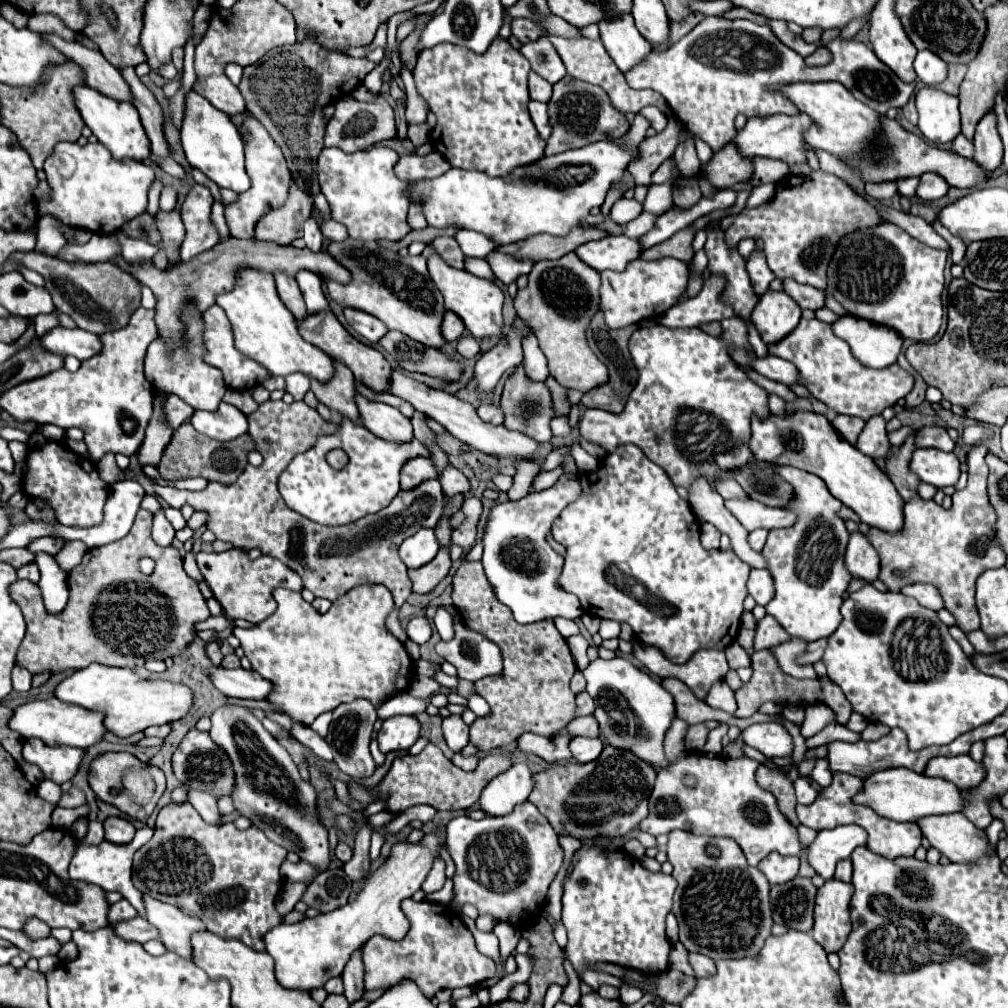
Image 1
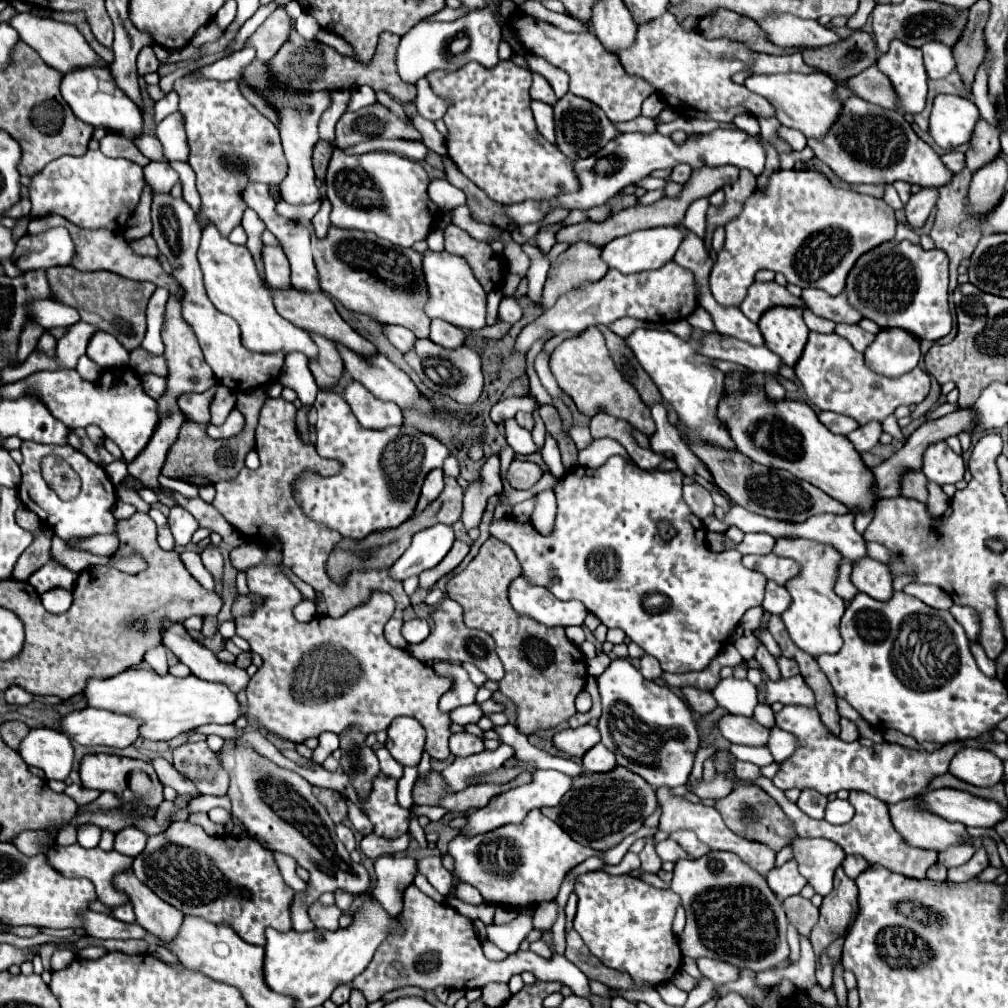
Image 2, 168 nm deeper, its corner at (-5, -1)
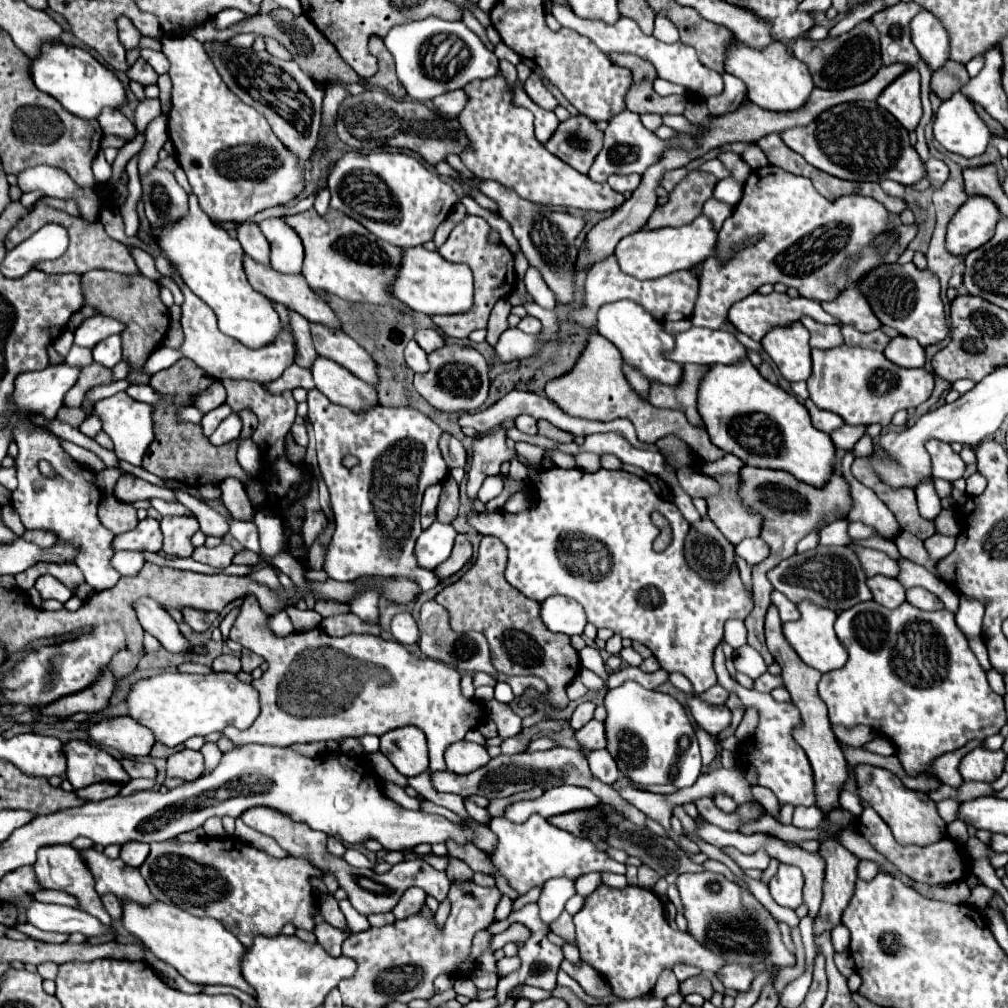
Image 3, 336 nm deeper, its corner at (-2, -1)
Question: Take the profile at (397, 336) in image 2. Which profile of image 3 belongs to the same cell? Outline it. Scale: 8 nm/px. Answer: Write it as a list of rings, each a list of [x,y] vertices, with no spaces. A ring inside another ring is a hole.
[[[413,341],[407,343],[407,349],[405,349],[405,361],[407,361],[407,365],[409,365],[415,373],[427,373],[427,371],[429,371],[427,353],[421,351],[421,347],[417,347],[417,343],[413,343]]]

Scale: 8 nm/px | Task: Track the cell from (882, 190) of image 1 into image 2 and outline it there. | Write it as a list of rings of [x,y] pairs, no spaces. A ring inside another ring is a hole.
[[[884,185],[884,197],[882,197],[892,209],[902,209],[904,205],[902,205],[902,201],[900,201],[900,197],[898,197],[898,193],[896,193],[896,189],[892,187],[892,185]]]

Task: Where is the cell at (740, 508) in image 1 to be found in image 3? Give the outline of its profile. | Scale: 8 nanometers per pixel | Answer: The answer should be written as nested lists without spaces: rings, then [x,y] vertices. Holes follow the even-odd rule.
[[[851,545],[853,549],[857,549],[857,555],[865,567],[865,573],[869,577],[875,575],[885,575],[891,579],[899,577],[899,563],[895,559],[891,559],[889,555],[875,551],[875,549],[867,549],[867,547],[859,547],[859,545]]]

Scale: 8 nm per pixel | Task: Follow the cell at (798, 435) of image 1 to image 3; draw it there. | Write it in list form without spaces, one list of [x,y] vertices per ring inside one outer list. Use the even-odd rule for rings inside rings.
[[[749,359],[737,365],[709,365],[697,391],[697,411],[719,449],[737,455],[747,465],[789,471],[813,487],[827,483],[835,459],[835,447],[827,433],[811,425],[805,407],[781,387],[759,375]]]

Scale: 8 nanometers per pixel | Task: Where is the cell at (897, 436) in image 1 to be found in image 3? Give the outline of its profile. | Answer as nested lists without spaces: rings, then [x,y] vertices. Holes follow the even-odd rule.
[[[861,437],[861,441],[853,447],[853,453],[855,453],[855,457],[865,457],[865,455],[869,455],[873,451],[873,441],[871,441],[871,437]]]

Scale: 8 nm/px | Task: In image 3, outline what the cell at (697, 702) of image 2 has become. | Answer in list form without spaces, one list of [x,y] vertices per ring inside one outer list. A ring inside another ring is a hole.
[[[713,685],[709,691],[701,693],[699,699],[711,705],[725,705],[725,701],[729,699],[729,691],[725,691],[721,685]]]

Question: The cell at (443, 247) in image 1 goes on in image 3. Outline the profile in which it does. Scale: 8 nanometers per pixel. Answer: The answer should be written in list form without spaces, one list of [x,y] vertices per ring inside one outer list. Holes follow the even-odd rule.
[[[467,215],[451,231],[449,239],[439,247],[439,255],[445,261],[469,265],[469,269],[473,271],[473,277],[475,277],[475,303],[473,303],[473,307],[467,313],[459,313],[459,315],[433,315],[431,317],[435,327],[439,327],[449,337],[465,339],[471,331],[485,329],[493,305],[499,299],[511,295],[511,291],[515,289],[517,277],[515,277],[515,267],[513,267],[513,253],[503,243],[491,243],[489,241],[489,231],[491,231],[491,227],[487,225],[487,221],[483,217]]]

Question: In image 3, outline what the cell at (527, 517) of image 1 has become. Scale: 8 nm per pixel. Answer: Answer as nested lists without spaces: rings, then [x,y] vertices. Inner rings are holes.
[[[569,597],[547,599],[541,603],[541,619],[549,631],[565,633],[569,637],[583,635],[583,629],[587,625],[585,609]]]

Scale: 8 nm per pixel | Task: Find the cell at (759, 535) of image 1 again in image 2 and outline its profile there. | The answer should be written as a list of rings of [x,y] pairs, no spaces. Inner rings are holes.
[[[746,533],[742,539],[742,555],[744,553],[756,553],[756,555],[766,555],[774,547],[774,537],[768,533]]]

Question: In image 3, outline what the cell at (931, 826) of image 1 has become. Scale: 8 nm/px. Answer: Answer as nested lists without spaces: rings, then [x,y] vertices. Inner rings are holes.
[[[855,765],[853,777],[857,783],[857,795],[881,815],[881,819],[891,827],[897,843],[917,843],[923,847],[925,843],[935,843],[947,833],[947,823],[939,817],[935,803],[925,793],[907,789],[891,771],[873,765]]]

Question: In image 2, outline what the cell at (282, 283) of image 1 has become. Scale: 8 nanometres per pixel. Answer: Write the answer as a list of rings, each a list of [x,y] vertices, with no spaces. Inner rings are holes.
[[[262,247],[262,257],[264,257],[264,273],[266,281],[272,289],[276,291],[288,291],[292,289],[290,281],[290,263],[280,247]]]

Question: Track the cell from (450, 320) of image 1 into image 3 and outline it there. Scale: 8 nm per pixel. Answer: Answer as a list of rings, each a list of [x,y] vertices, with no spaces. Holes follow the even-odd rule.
[[[417,329],[413,339],[417,341],[417,345],[419,345],[425,353],[431,353],[431,351],[441,349],[441,347],[445,345],[445,341],[443,341],[443,337],[439,335],[437,329]]]

